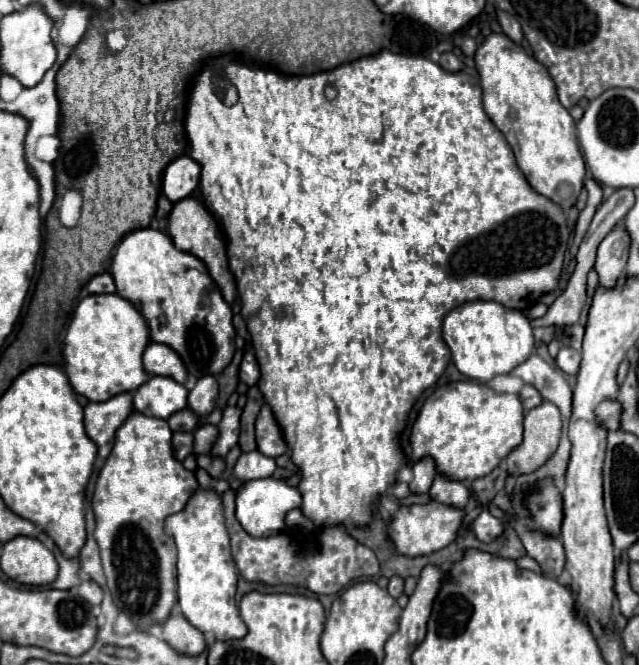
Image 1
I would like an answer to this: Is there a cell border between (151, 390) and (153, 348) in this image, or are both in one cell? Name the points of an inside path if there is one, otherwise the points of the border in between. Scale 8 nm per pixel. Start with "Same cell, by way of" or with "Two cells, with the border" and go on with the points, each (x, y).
Two cells, with the border (149, 376), (160, 375), (160, 377), (171, 377), (172, 379), (174, 379), (174, 381), (177, 381), (178, 383), (188, 385)

